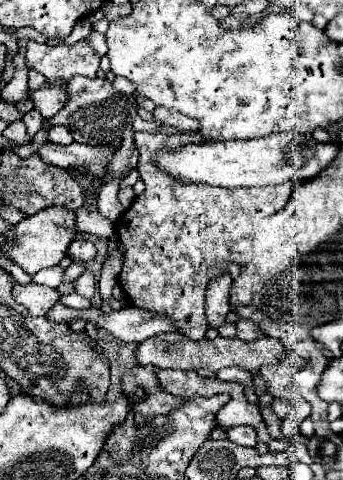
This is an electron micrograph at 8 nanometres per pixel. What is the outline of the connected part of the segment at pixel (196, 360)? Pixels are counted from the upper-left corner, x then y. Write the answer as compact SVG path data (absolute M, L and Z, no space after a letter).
M160 334L142 342L142 346L138 346L134 356L138 366L150 364L154 368L180 368L180 370L208 368L212 372L218 372L226 366L240 366L248 372L254 372L254 370L260 370L262 366L276 364L278 360L286 358L288 352L276 338L268 338L268 336L252 340L252 342L242 342L240 338L222 338L222 336L216 336L214 340L192 342L190 338L184 338L184 334Z

